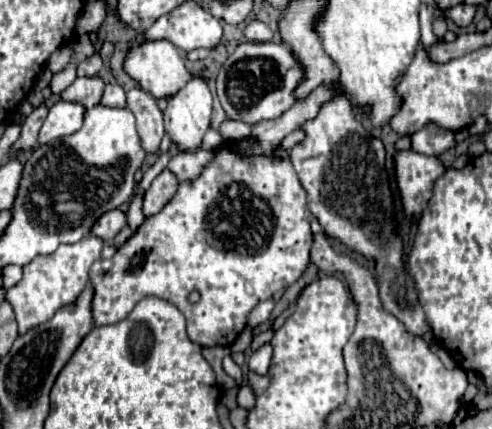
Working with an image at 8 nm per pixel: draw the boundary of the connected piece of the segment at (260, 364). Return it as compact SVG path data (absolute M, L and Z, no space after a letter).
M266 342L264 346L260 346L258 350L252 352L248 366L250 366L250 370L266 370L266 374L268 374L270 364L272 364L272 344Z

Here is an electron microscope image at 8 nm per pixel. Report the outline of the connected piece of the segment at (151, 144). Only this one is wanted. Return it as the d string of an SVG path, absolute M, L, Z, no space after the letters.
M132 88L128 90L128 104L126 108L136 116L136 130L140 134L140 142L148 154L158 152L160 140L164 136L164 116L156 104L156 100L140 90Z

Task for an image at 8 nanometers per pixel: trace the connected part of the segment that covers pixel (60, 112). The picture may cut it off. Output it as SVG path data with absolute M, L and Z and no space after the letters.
M58 100L48 110L48 116L46 116L40 136L38 136L38 142L46 144L54 138L62 138L62 136L70 136L70 134L78 132L84 122L84 110L86 108L78 102Z

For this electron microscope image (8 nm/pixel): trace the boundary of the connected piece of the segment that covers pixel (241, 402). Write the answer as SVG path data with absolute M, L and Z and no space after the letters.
M240 388L240 392L238 392L238 406L246 408L246 410L252 410L254 402L256 402L254 390L252 388Z

